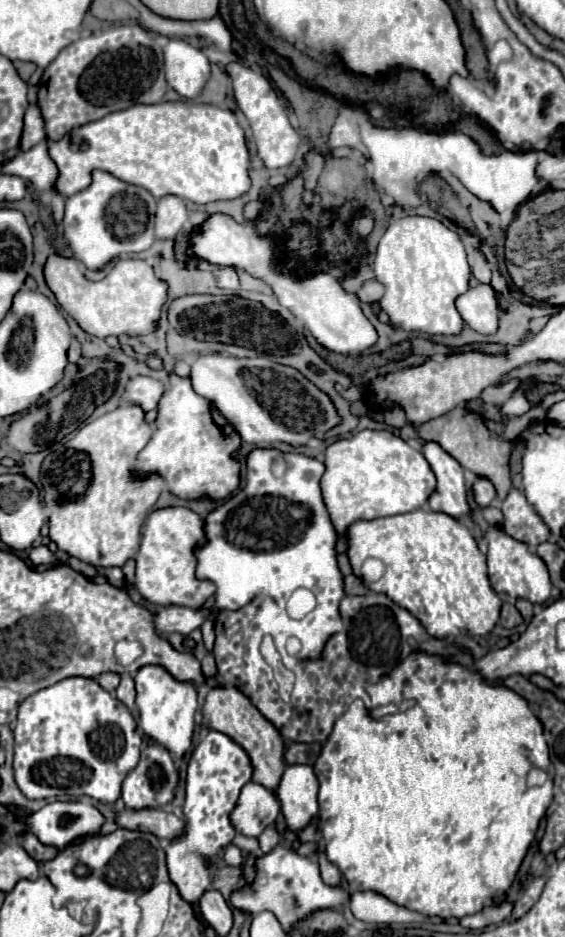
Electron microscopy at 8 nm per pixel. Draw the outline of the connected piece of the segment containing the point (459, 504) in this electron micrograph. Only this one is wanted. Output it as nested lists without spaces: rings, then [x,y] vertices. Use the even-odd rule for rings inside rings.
[[[425,442],[423,456],[437,478],[437,488],[429,496],[429,508],[435,512],[445,512],[453,518],[467,514],[467,486],[461,466],[457,466],[457,462],[453,462],[453,458],[437,446],[437,442]]]

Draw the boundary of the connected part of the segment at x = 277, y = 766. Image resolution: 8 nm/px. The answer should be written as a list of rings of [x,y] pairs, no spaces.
[[[233,686],[209,688],[205,702],[201,706],[201,716],[203,716],[201,720],[203,728],[227,734],[229,738],[233,738],[233,742],[237,742],[249,754],[253,764],[253,782],[263,784],[269,790],[275,790],[279,786],[279,780],[285,770],[285,760],[283,760],[285,744],[277,728],[267,718],[261,716],[261,712],[249,702],[245,694],[241,694],[241,690]]]

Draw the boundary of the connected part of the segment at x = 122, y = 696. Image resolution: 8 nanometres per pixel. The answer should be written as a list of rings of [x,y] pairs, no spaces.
[[[121,674],[121,684],[115,690],[117,700],[121,700],[129,710],[135,708],[135,686],[133,686],[133,678],[129,674]]]

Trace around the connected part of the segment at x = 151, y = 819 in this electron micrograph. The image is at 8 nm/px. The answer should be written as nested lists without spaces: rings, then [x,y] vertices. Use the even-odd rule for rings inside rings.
[[[147,808],[147,810],[121,810],[117,814],[117,824],[129,830],[141,830],[141,832],[151,832],[161,840],[173,842],[175,838],[181,838],[181,834],[185,832],[185,820],[171,814],[171,812],[163,812],[159,808]]]

